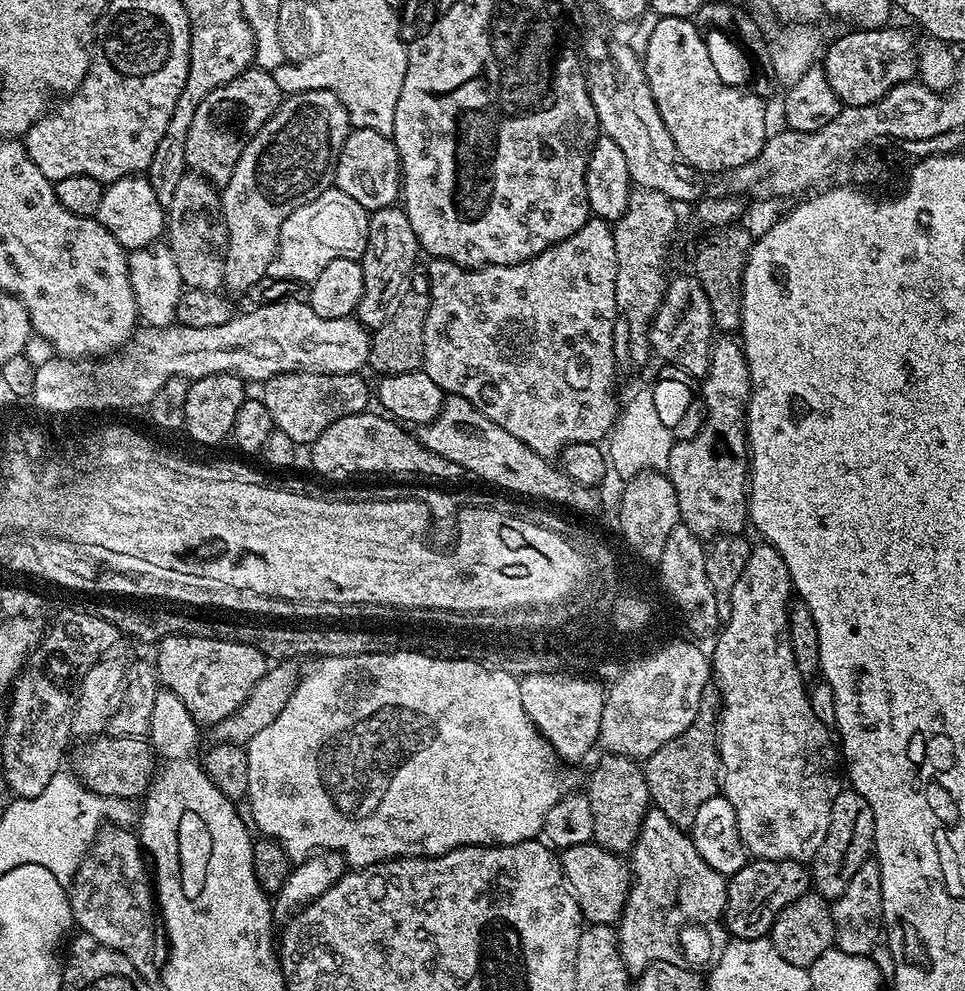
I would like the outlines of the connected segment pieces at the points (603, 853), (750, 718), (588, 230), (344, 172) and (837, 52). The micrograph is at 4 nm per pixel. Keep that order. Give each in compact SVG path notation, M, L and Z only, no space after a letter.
M594 842L563 849L560 854L565 883L579 902L581 917L591 924L617 923L628 900L631 869L617 853L608 852Z
M760 542L749 549L748 561L741 577L734 585L732 592L731 612L726 619L728 628L721 627L715 637L716 649L711 649L710 663L714 673L714 684L720 692L720 719L718 731L718 745L720 766L722 769L722 794L734 806L734 814L738 822L738 834L742 838L744 847L749 857L757 860L798 860L811 861L815 856L818 846L822 846L822 838L826 838L826 830L830 830L830 810L834 806L834 798L842 790L842 776L836 773L836 760L838 764L838 748L834 738L829 734L830 728L818 720L817 715L811 710L809 693L806 691L806 680L800 676L794 662L794 652L791 650L790 630L788 629L788 612L790 601L793 599L794 589L790 570L786 570L786 562L774 550L772 544Z
M589 218L582 230L578 230L573 236L542 250L542 254L534 258L523 260L520 264L489 264L483 268L463 268L461 264L449 260L432 258L427 261L431 302L426 325L423 326L422 370L442 392L466 398L480 413L489 417L492 422L497 422L498 426L508 430L526 446L530 446L530 450L534 450L539 456L556 458L569 444L595 444L603 441L618 419L618 404L616 408L616 400L612 397L612 383L616 380L616 320L618 324L614 294L616 255L612 230L613 225L609 221Z
M352 128L342 150L336 153L334 161L334 184L341 188L354 202L367 208L369 213L379 208L391 208L401 199L402 177L400 155L391 136L378 134L378 130Z
M860 28L840 36L822 52L822 67L830 90L841 105L849 108L870 106L894 86L909 83L918 72L918 44L900 28Z

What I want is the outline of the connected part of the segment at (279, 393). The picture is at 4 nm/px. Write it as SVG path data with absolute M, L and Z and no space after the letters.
M283 372L263 381L262 399L275 428L294 438L296 445L310 446L338 418L358 414L369 407L370 384L368 388L362 377L360 372Z

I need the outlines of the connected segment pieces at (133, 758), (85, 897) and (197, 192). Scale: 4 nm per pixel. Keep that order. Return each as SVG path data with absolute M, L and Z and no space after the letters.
M101 734L89 739L85 748L76 752L76 761L73 762L71 771L76 771L75 779L99 796L107 796L109 800L126 800L129 802L143 797L148 791L148 785L152 783L154 769L158 760L150 747L149 741L144 738L131 736L130 738L118 738Z
M104 826L97 832L95 840L92 841L87 849L86 855L76 865L76 875L72 878L70 885L70 899L72 902L72 919L78 925L81 933L93 936L98 942L102 942L106 946L110 946L114 950L118 950L126 958L130 958L130 962L135 968L147 970L152 964L152 916L154 920L154 884L150 879L150 868L146 863L145 853L142 851L142 845L135 831L129 830L124 826Z
M184 175L174 190L174 198L166 206L166 243L174 254L174 262L178 262L185 289L214 292L223 285L222 265L224 248L228 245L228 231L220 218L220 192L217 185L210 183L204 176Z

